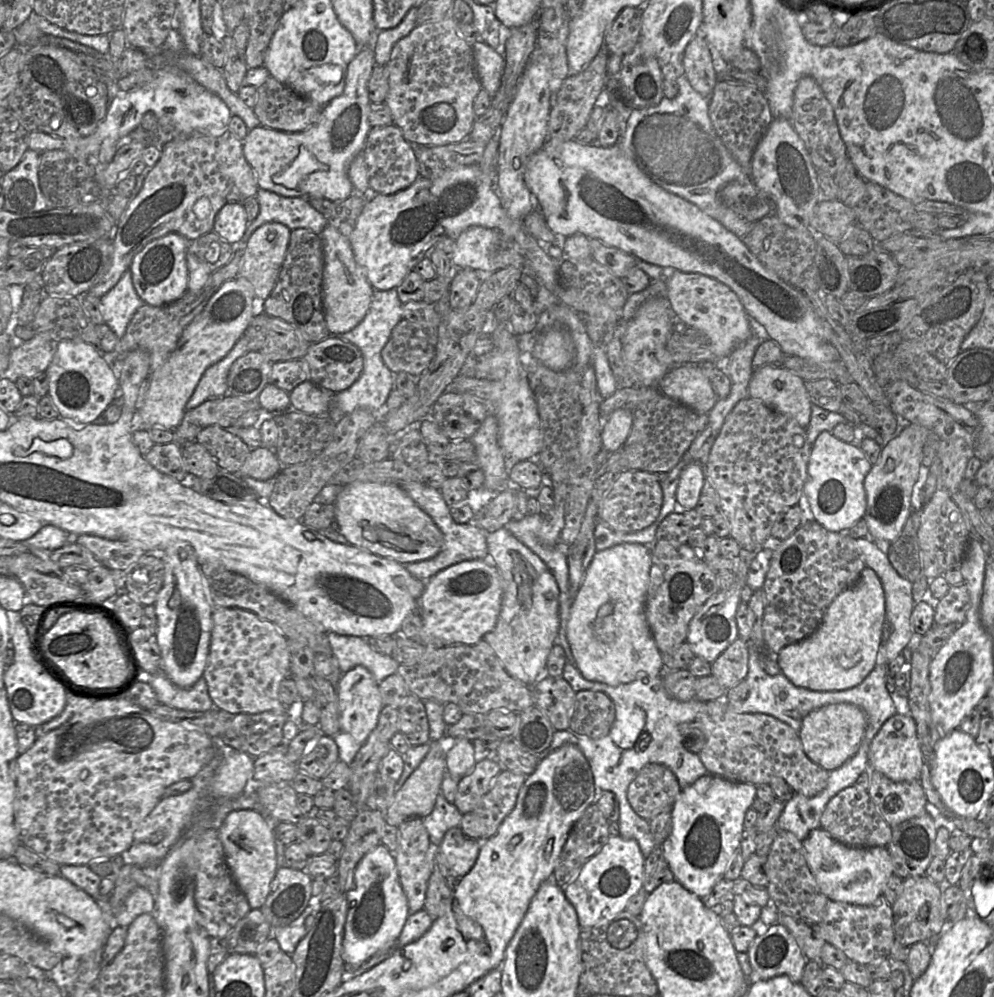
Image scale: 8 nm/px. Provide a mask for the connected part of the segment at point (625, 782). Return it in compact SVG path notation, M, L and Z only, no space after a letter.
M567 662L562 677L571 685L575 693L591 690L608 695L615 705L615 721L610 732L600 739L576 735L569 730L556 730L550 747L538 755L539 760L546 758L565 744L575 744L590 764L596 789L610 791L616 795L619 802L621 800L620 813L622 798L629 802L627 798L629 784L649 763L658 763L669 768L676 776L681 789L708 773L698 754L689 752L682 745L680 735L681 724L695 721L706 702L696 698L687 702L671 698L664 688L662 676L610 686L585 679L576 666Z

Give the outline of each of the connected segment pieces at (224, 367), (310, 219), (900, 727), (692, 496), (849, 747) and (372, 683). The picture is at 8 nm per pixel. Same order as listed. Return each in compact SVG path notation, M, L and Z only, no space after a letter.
M243 335L224 358L205 370L186 404L186 410L193 409L207 400L226 396L230 369L235 361L247 352L247 341Z
M260 189L256 196L259 203L259 214L254 221L248 224L237 249L244 251L252 233L267 222L279 222L293 230L306 228L321 234L329 222L328 219L310 205L304 197L286 197L277 193Z
M897 713L888 718L870 744L868 768L896 782L920 781L923 764L924 759L919 749L919 738L913 717L910 714Z
M691 462L683 469L676 491L676 507L680 511L696 507L704 481L705 468L701 464Z
M849 703L829 704L803 717L798 736L808 758L830 772L841 767L857 752L866 724L866 715L858 706Z
M358 665L341 675L336 692L341 732L348 734L355 742L362 745L376 729L380 712L384 707L379 683L367 668Z

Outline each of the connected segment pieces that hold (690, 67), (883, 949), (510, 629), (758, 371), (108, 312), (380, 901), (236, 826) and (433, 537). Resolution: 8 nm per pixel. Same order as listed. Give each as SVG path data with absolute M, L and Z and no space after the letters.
M695 36L686 46L682 55L684 76L692 88L706 98L710 98L717 75L712 61L712 48L702 37Z
M883 898L871 906L829 900L819 927L826 943L840 949L851 962L863 965L888 958L895 941L892 906Z
M506 527L486 535L489 555L485 562L496 566L502 580L502 606L497 624L483 640L494 650L505 670L533 688L546 673L549 653L560 629L559 587L545 562Z
M779 365L755 368L748 395L768 407L791 416L806 429L811 419L811 405L805 381Z
M130 271L120 278L118 283L100 298L103 306L104 324L120 339L137 309L144 305L132 282Z
M383 844L368 852L358 863L354 872L354 885L346 896L342 956L349 968L359 966L387 942L395 941L410 914L394 854Z
M233 810L227 814L218 829L228 869L245 895L251 909L261 909L271 891L276 875L277 855L275 836L266 814L254 810Z
M362 481L352 482L350 484L341 487L338 495L335 498L334 508L335 508L335 521L338 525L338 531L346 537L349 544L365 549L381 557L392 558L401 564L407 564L411 562L418 562L430 559L435 555L437 555L443 547L444 538L441 530L432 520L432 518L426 512L424 512L398 484L362 482Z

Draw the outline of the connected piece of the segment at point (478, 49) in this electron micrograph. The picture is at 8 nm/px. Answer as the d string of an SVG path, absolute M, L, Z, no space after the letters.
M484 42L472 45L475 70L481 86L492 98L501 85L505 57Z

